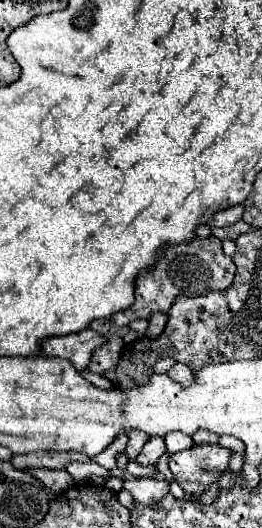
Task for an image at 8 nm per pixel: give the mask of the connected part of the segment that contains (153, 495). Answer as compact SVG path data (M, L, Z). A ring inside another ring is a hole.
M132 478L124 482L124 488L132 494L132 498L140 504L156 508L160 498L168 494L168 480L158 480L158 478Z

